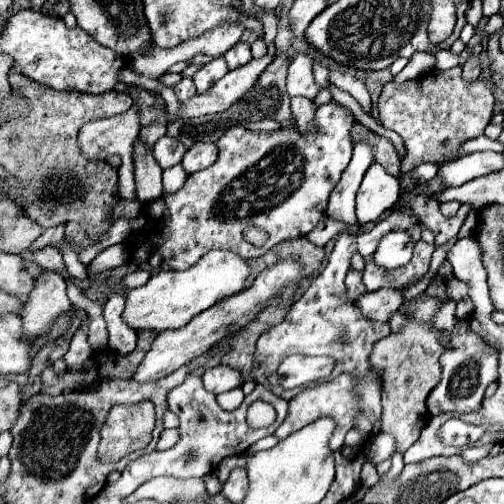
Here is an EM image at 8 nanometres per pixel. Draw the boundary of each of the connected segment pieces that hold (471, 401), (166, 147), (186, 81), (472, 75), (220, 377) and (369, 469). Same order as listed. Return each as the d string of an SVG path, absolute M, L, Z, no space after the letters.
M459 321L457 329L451 333L451 349L441 357L441 383L429 393L427 409L431 415L441 413L473 413L479 411L485 387L497 379L497 351L483 343L471 329L467 321Z
M169 135L161 137L157 141L157 145L153 147L153 157L155 157L155 161L159 163L161 169L169 169L169 167L181 163L183 153L185 153L183 143L173 139L173 137L169 137Z
M183 77L183 81L173 87L173 91L179 97L179 101L187 101L189 97L195 97L197 95L195 89L193 89L193 81L189 77Z
M469 55L467 61L465 61L465 65L463 65L463 77L465 77L465 79L477 79L479 73L481 73L481 63L479 63L479 59L477 59L475 55Z
M217 365L217 367L211 367L203 373L203 383L205 383L207 391L219 395L219 393L225 393L225 391L239 387L241 375L227 365Z
M365 463L365 465L363 465L361 481L363 481L363 485L367 485L367 487L371 487L371 485L375 485L375 483L379 481L379 473L375 471L375 467L373 467L371 463Z

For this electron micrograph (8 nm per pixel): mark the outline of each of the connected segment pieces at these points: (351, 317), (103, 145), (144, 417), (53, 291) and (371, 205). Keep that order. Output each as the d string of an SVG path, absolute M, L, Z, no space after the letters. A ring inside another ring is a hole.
M393 209L385 219L377 221L373 229L367 233L352 236L348 232L341 233L337 239L337 245L325 265L325 269L317 275L317 279L311 281L309 289L303 293L299 301L291 305L285 319L279 325L273 325L269 331L265 331L257 341L257 351L253 355L253 375L257 383L265 385L269 391L285 399L285 389L277 383L277 367L279 363L293 355L331 355L335 359L335 375L339 373L351 373L359 377L361 381L361 397L363 397L363 413L359 413L355 427L363 429L367 437L373 437L381 429L381 377L377 371L373 371L369 363L369 355L373 351L373 345L389 335L389 323L377 323L369 321L361 315L361 311L349 303L345 303L345 285L343 277L345 271L351 267L351 257L355 252L360 253L364 258L373 255L380 240L397 229L411 229L419 223L419 217L413 213L413 209ZM371 369L371 371L369 371Z
M133 103L133 107L125 113L119 113L109 119L99 119L91 121L81 127L79 131L79 147L89 159L105 159L107 155L119 155L121 157L121 167L119 167L119 193L127 201L137 201L135 193L135 179L133 179L133 141L139 135L141 121L139 121L139 105Z
M151 401L111 407L101 427L99 459L119 461L133 451L145 449L152 439L155 420L155 406Z
M43 271L37 277L37 285L29 295L21 319L25 337L41 337L45 335L53 321L71 309L71 301L67 297L67 283L65 277L57 271Z
M373 163L365 173L365 181L357 193L357 219L361 225L377 221L387 209L399 201L399 181L389 175L379 163Z

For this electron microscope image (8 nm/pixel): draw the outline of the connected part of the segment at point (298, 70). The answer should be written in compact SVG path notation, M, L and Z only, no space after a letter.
M299 53L293 57L288 68L286 81L287 92L291 95L303 95L307 99L315 99L321 91L321 85L313 79L311 71L313 59L305 53Z

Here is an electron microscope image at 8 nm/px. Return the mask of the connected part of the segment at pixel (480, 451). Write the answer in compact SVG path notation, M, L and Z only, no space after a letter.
M483 445L483 447L467 447L467 449L463 449L461 459L463 459L463 461L467 461L467 463L475 463L475 461L483 459L483 457L489 453L489 449L491 449L491 447L493 447L493 445Z

